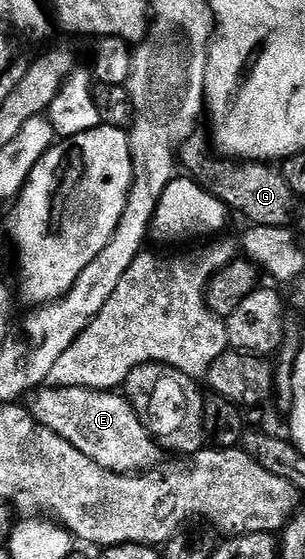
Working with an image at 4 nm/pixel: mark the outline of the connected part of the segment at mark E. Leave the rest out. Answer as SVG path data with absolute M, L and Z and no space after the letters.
M46 385L29 396L28 410L37 423L52 429L52 433L80 449L84 457L118 475L152 471L163 462L162 451L158 448L161 446L138 420L134 406L129 399L114 391Z

